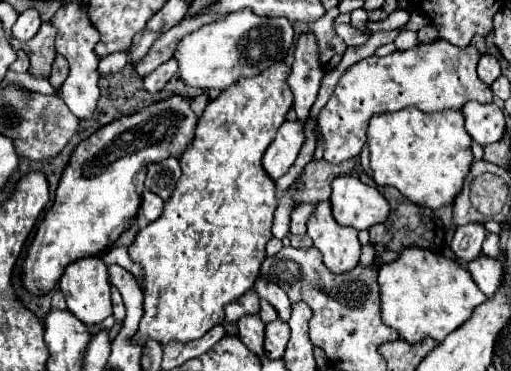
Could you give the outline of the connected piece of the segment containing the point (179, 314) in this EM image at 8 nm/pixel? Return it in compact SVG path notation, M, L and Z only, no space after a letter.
M275 63L271 69L263 71L261 75L257 77L243 77L239 79L235 85L227 87L221 91L221 95L217 99L213 99L199 123L197 123L197 129L195 129L195 137L193 141L189 143L187 151L179 157L179 165L181 165L181 179L173 191L173 195L169 197L169 201L165 203L165 209L163 209L163 215L149 223L145 229L139 231L139 235L135 237L133 245L129 247L129 255L133 261L141 263L143 269L145 269L145 315L143 315L143 321L139 325L139 333L135 335L135 341L139 341L141 345L147 341L147 339L159 339L161 343L167 343L167 341L181 341L181 343L187 343L187 341L193 341L193 339L199 339L203 337L211 327L219 325L223 319L225 319L225 313L223 313L223 307L231 301L235 301L237 297L241 297L243 293L247 293L253 283L257 281L259 277L259 269L261 269L261 263L265 259L265 245L267 241L273 237L271 235L271 225L273 225L273 213L277 209L277 197L275 197L275 181L265 173L263 165L261 165L261 159L263 159L263 153L265 149L269 147L269 143L275 139L275 133L279 129L279 125L285 121L285 115L287 111L291 109L291 89L287 89L287 77L289 77L289 67L285 63Z

